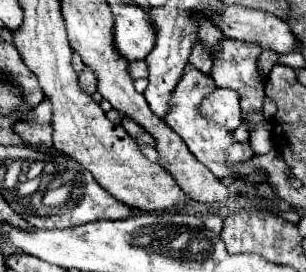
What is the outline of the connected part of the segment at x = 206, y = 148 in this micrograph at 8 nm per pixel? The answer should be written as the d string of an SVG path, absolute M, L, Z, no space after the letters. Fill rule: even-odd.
M186 68L180 82L176 84L172 96L170 96L170 108L164 116L164 122L182 136L182 140L186 142L188 150L196 156L198 162L202 162L204 166L210 168L212 174L216 174L218 178L234 178L234 166L238 166L240 162L246 162L254 156L250 144L238 144L232 134L228 130L224 130L222 126L204 120L204 116L198 112L198 106L202 102L204 96L208 96L214 90L214 82L210 80L210 76L202 74L200 70L192 70Z

